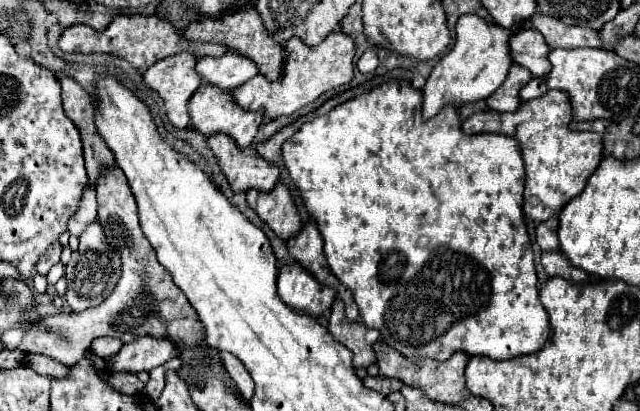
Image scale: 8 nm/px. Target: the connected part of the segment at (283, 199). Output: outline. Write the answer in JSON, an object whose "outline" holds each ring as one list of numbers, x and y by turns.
{"outline":[[276,183,276,187,268,193,250,189,246,193,248,205,258,213,258,217,270,225,270,229,282,237,284,241,300,231,300,215,296,201,290,189,284,183]]}

